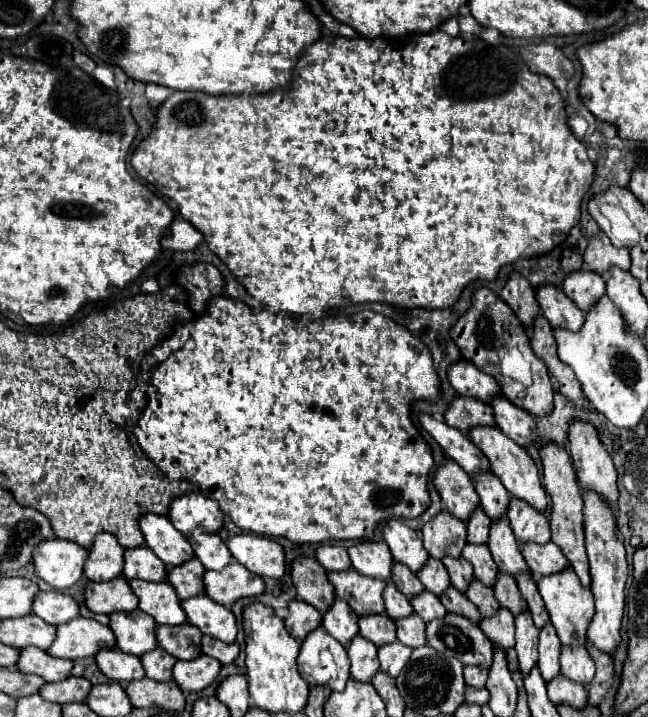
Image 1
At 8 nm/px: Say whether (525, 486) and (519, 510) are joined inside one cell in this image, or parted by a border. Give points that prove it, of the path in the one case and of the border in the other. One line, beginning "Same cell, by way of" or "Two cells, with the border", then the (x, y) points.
Two cells, with the border (512, 496), (518, 497), (523, 501), (527, 501), (527, 503), (529, 503), (529, 505), (532, 505), (539, 513), (545, 514)

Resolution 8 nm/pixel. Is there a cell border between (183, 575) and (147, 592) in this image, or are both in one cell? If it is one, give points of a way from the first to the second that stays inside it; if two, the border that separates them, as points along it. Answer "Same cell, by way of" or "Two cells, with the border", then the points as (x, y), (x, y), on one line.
Two cells, with the border (167, 580), (169, 581), (169, 583), (171, 583), (171, 585), (173, 585), (175, 591), (177, 591), (178, 596), (182, 600)

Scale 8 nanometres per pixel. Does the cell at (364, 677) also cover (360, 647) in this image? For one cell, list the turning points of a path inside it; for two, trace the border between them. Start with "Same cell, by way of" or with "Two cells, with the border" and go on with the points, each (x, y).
Same cell, by way of (356, 671)

